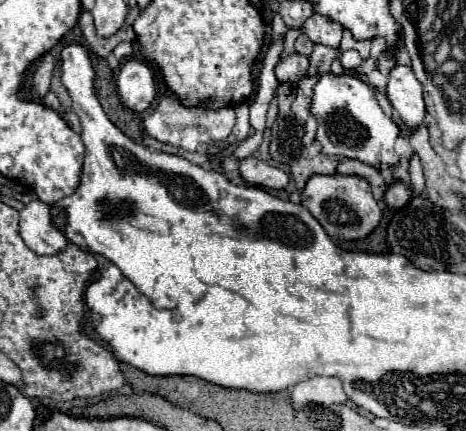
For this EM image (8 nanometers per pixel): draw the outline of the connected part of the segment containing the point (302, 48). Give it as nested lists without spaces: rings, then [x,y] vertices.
[[[301,30],[301,36],[295,40],[295,50],[297,54],[303,54],[303,56],[311,56],[311,50],[313,50],[313,42],[303,34]]]

